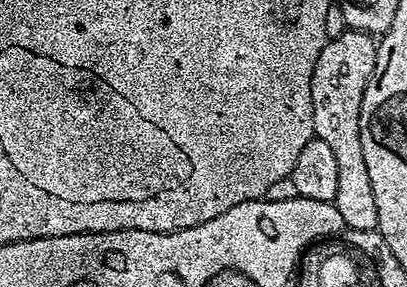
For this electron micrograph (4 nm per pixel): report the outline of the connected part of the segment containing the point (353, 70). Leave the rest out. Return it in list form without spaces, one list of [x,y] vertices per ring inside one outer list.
[[[346,29],[339,37],[326,39],[319,53],[319,61],[315,61],[315,69],[311,77],[311,109],[313,110],[313,134],[333,150],[337,163],[337,191],[332,203],[339,209],[339,217],[343,217],[345,227],[355,229],[377,230],[379,209],[375,206],[375,192],[371,190],[371,177],[367,174],[367,161],[363,158],[363,140],[359,137],[359,113],[363,105],[363,93],[367,89],[367,81],[371,81],[371,73],[375,73],[377,60],[377,43],[368,31]]]

